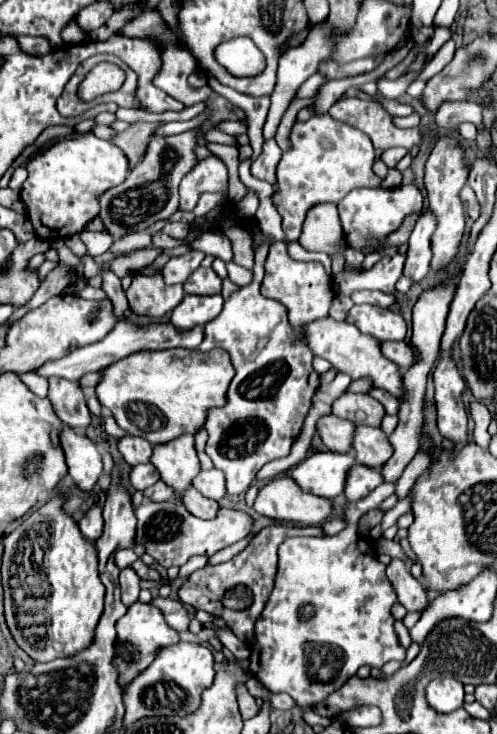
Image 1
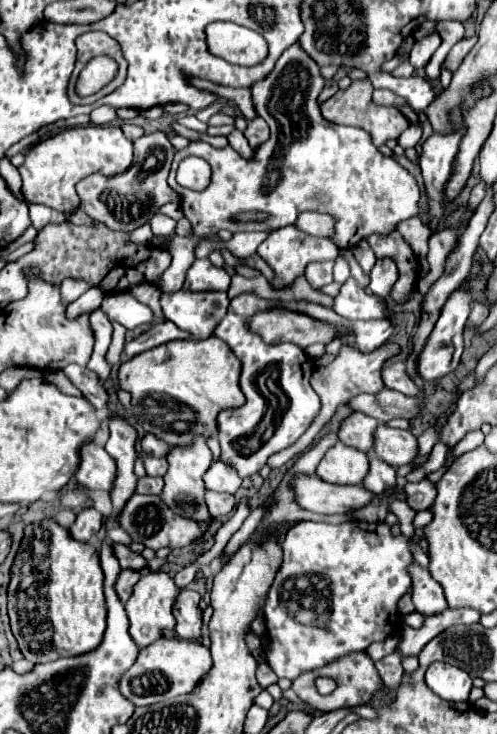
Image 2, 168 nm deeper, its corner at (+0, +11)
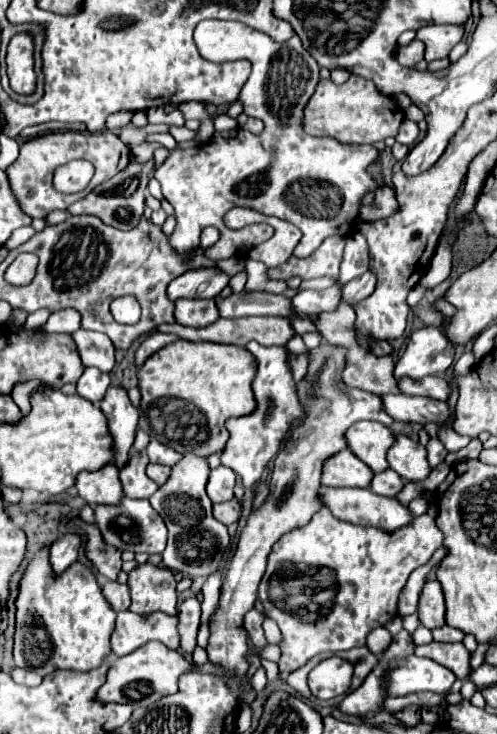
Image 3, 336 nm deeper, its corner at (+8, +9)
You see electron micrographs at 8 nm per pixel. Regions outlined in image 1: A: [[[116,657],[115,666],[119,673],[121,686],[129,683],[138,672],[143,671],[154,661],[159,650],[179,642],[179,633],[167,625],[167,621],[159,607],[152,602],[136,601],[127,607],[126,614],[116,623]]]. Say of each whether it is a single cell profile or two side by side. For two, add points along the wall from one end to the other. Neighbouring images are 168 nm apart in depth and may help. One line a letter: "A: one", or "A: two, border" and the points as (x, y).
A: one

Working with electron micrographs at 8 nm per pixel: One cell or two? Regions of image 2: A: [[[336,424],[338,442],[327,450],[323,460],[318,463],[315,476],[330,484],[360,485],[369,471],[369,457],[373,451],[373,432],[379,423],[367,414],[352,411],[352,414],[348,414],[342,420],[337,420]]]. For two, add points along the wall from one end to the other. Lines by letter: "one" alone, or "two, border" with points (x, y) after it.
A: two, border (338, 441), (354, 448), (369, 454)

